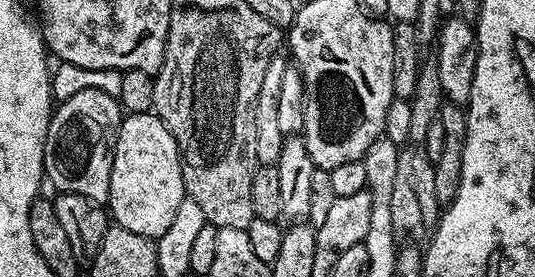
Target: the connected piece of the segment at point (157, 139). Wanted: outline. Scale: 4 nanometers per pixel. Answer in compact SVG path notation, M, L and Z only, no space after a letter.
M129 114L121 121L119 143L113 150L113 170L107 201L111 216L120 227L157 238L171 227L179 206L187 195L186 169L177 139L161 117Z

